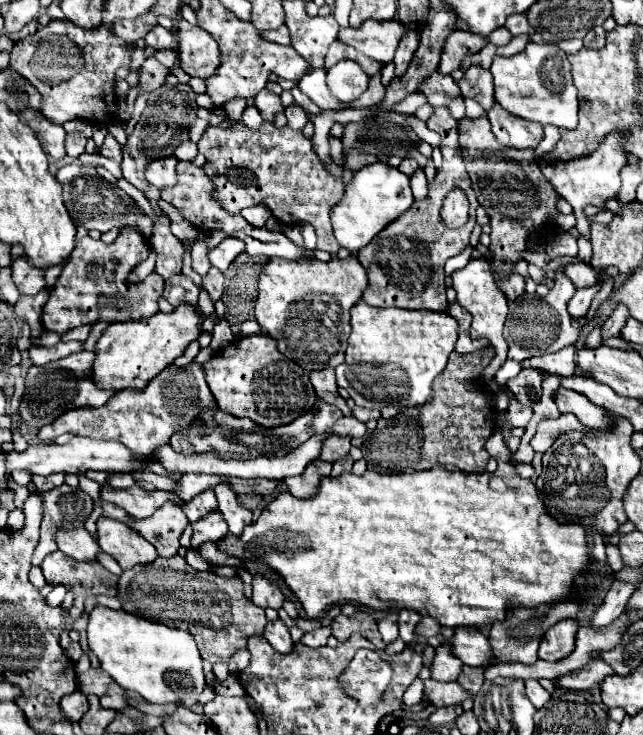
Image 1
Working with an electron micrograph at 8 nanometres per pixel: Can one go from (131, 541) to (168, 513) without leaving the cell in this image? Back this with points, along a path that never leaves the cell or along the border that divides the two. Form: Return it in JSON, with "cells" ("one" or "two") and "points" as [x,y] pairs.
{"cells":"two","points":[[130,526],[133,530],[136,530],[141,536],[143,536],[145,540],[148,540],[151,544],[153,544],[153,546],[155,546],[159,557]]}

